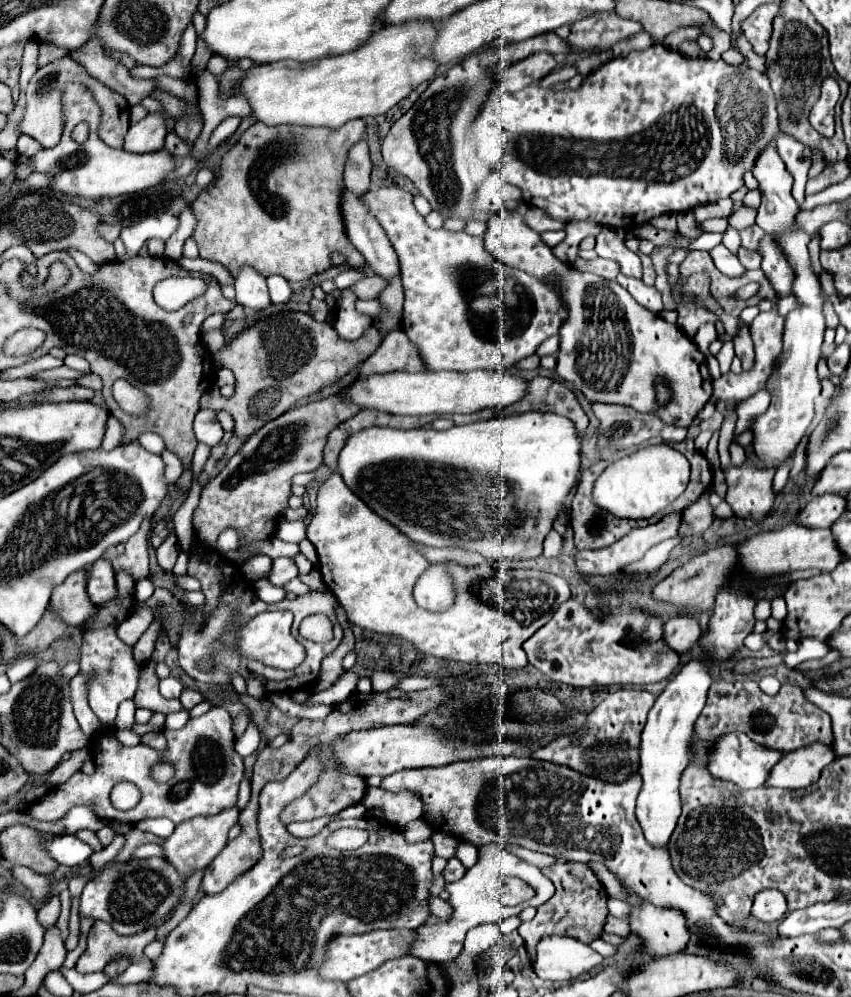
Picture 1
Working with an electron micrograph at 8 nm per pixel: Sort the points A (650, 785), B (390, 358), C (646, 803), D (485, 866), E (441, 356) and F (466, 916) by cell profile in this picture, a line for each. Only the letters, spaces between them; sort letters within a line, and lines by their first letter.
A C
B
D F
E

